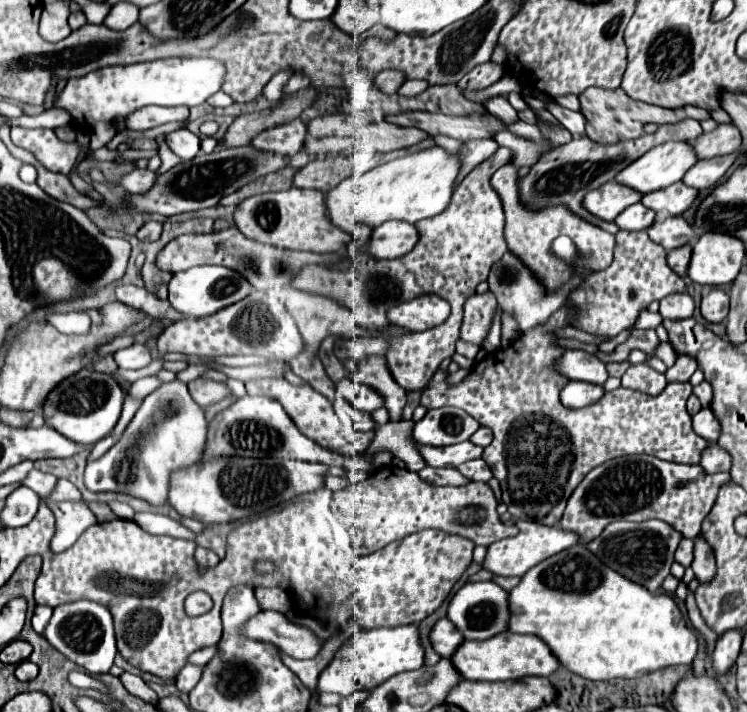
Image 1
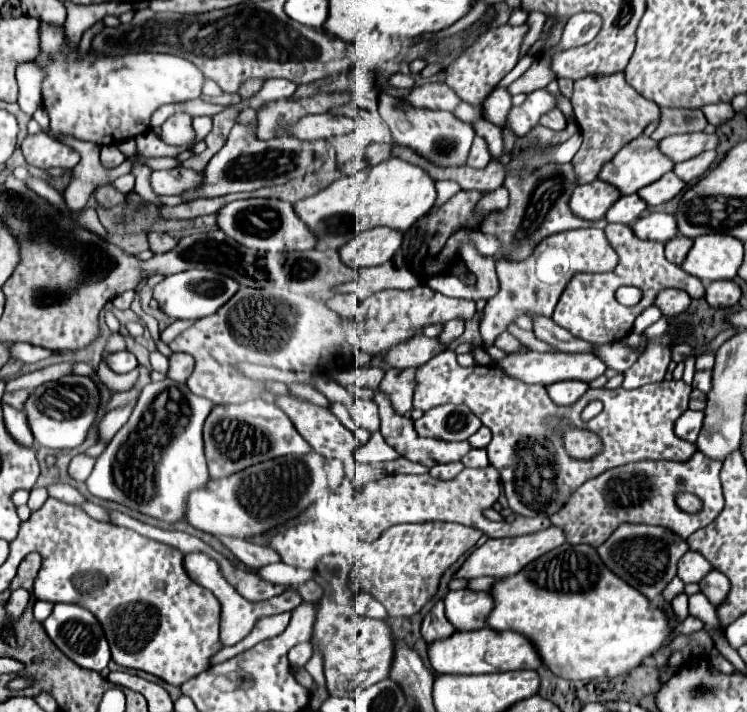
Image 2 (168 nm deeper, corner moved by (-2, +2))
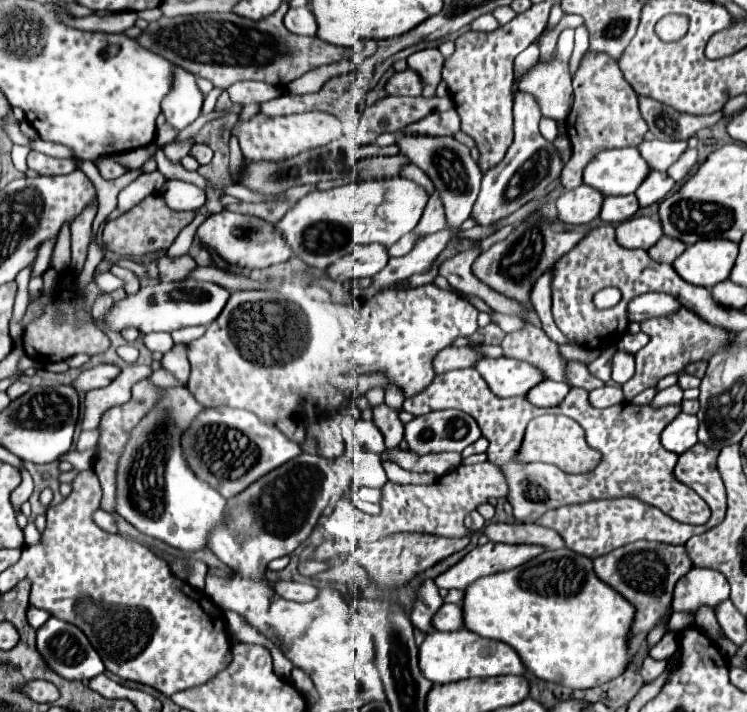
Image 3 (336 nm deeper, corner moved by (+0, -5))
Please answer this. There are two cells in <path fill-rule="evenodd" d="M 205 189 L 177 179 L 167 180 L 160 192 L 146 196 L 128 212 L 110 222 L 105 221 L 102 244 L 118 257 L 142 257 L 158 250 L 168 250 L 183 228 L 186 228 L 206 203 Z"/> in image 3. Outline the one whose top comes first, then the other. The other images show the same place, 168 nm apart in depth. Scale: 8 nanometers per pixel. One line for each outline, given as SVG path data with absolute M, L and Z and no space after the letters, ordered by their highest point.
M177 179L167 180L160 193L169 208L176 211L198 211L204 207L205 189Z
M160 192L146 196L128 212L110 222L105 221L102 244L105 250L111 250L118 257L142 257L158 250L168 250L183 228L186 228L197 211L176 211L169 208Z

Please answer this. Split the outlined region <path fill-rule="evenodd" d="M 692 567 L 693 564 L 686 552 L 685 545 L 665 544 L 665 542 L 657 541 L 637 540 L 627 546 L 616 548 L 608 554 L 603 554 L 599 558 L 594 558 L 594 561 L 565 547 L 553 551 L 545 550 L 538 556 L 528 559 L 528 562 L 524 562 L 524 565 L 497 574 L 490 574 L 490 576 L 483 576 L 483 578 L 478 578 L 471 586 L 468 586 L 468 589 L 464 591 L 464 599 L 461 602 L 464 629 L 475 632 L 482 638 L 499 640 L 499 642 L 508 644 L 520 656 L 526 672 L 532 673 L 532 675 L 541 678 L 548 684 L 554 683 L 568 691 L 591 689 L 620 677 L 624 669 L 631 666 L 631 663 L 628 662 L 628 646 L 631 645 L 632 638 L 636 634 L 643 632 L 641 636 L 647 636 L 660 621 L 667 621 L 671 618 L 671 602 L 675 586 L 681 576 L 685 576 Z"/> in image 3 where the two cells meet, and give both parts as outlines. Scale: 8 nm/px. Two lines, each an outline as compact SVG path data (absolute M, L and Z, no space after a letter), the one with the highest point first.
M637 540L594 558L593 567L598 579L608 584L634 606L634 620L627 635L627 641L632 642L636 634L643 632L641 636L647 636L660 621L671 618L675 586L681 576L685 576L692 569L693 564L685 545Z
M569 548L545 550L517 568L475 580L462 599L464 629L482 638L508 644L522 660L526 672L566 690L591 689L620 677L628 662L627 635L635 609L616 590L598 579L593 560Z

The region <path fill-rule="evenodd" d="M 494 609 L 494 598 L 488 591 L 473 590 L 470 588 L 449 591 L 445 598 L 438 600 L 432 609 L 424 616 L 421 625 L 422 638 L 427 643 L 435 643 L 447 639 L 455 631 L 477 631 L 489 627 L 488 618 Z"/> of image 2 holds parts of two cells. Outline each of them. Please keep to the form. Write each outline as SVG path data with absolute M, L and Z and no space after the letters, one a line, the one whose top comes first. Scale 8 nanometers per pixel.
M470 588L449 591L443 599L445 614L448 621L454 625L458 631L477 631L489 627L488 618L494 609L494 598L488 591L473 590Z
M443 600L436 602L432 609L424 616L421 625L422 638L427 643L435 643L442 639L447 639L449 635L453 635L457 631L454 625L448 621L445 614L445 606Z

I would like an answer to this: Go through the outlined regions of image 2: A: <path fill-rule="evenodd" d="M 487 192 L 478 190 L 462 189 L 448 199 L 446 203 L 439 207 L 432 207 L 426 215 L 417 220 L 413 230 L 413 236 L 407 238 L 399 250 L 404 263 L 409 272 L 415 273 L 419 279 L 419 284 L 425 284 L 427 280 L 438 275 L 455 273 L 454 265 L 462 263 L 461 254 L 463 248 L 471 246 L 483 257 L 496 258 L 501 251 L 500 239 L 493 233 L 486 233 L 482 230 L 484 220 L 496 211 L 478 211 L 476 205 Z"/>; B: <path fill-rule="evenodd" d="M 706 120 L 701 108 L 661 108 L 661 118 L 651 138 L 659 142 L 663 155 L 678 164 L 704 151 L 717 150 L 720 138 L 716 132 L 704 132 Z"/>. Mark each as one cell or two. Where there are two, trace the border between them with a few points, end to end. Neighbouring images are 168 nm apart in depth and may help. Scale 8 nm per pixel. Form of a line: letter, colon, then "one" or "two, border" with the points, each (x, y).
A: one
B: two, border (703, 132), (694, 131), (692, 133), (670, 134), (658, 141)

